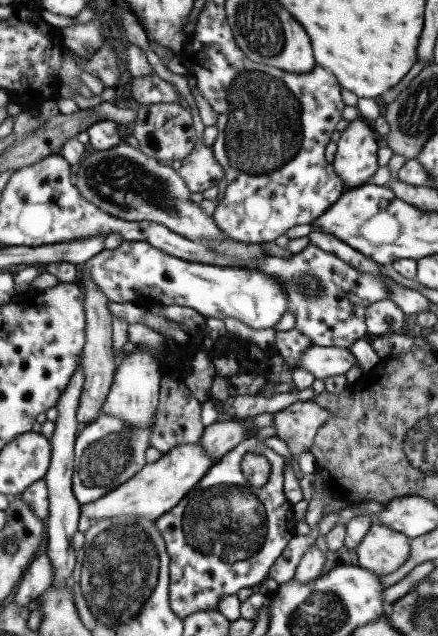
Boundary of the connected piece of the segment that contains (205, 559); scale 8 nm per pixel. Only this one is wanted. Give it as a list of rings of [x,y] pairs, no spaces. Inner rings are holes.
[[[248,437],[214,462],[208,472],[204,472],[200,482],[176,506],[154,520],[170,557],[168,601],[173,614],[184,619],[194,612],[217,610],[222,596],[236,595],[242,588],[256,589],[267,579],[270,565],[280,556],[288,540],[296,535],[294,526],[297,520],[292,515],[292,504],[283,492],[283,470],[282,456],[264,445],[262,439]],[[246,453],[268,459],[268,480],[260,488],[249,486],[242,476],[240,461]]]

